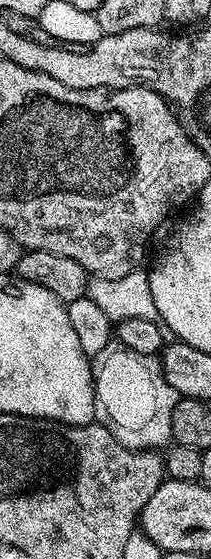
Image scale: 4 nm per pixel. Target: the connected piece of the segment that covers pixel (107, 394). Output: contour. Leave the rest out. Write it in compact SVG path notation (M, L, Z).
M112 339L104 351L93 358L94 395L97 404L106 412L105 420L114 430L114 436L130 449L161 450L171 444L172 415L180 400L177 391L162 375L162 362L158 357L140 355L123 341Z

